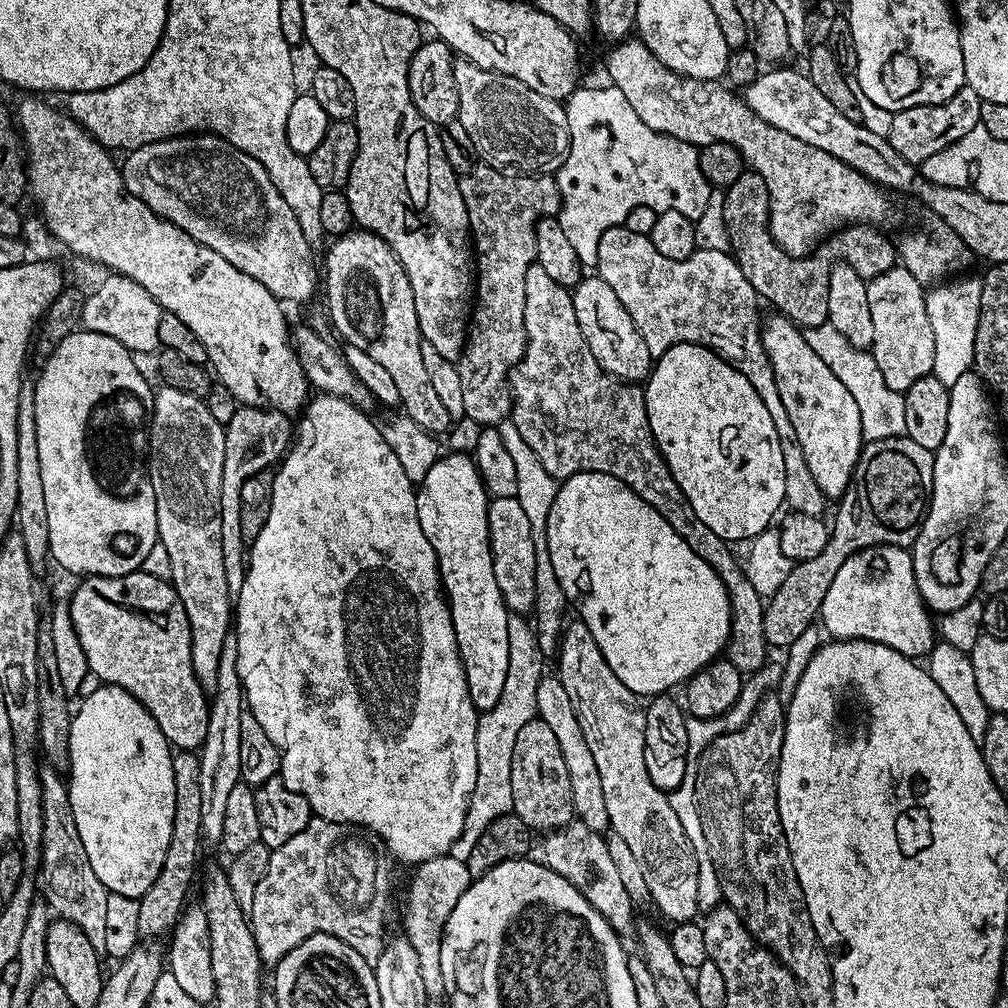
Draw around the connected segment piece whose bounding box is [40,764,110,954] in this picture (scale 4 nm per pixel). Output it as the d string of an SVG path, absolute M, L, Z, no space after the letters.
M43 765L40 770L43 800L43 840L42 862L50 894L46 901L51 911L62 920L70 921L78 926L86 938L90 938L90 946L96 953L104 952L106 946L106 917L108 888L102 886L90 860L86 856L86 848L79 837L78 826L74 821L73 806L70 805L67 781L50 765Z

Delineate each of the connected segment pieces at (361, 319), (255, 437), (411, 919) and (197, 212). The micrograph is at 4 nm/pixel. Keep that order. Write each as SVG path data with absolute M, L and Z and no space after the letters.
M353 230L345 236L335 237L331 243L327 245L328 257L322 260L322 292L328 295L326 316L331 327L332 324L336 327L344 344L358 346L362 354L370 354L374 362L379 362L390 373L390 378L394 378L394 386L398 386L403 415L418 422L422 430L441 434L454 424L454 417L446 414L446 406L442 406L442 401L438 399L438 394L430 383L430 374L426 374L426 366L422 363L422 337L418 314L414 310L414 290L410 290L410 278L406 278L402 262L398 262L388 243L373 232Z
M240 406L234 418L224 425L226 458L222 462L222 558L226 566L228 591L233 594L242 590L246 571L246 546L242 542L242 485L254 474L275 465L289 451L292 424L288 420L291 419L285 413L271 408Z
M451 854L430 858L426 862L415 865L413 872L416 873L408 884L408 901L404 904L403 931L420 959L422 982L426 986L429 997L443 997L446 992L446 973L442 970L444 927L454 906L458 906L458 898L462 898L465 890L472 885L474 877L470 874L467 863L454 858Z
M177 134L131 149L125 156L128 157L124 164L122 160L122 171L126 190L130 190L134 198L142 198L156 216L169 220L202 246L210 246L214 254L222 254L222 258L226 258L230 266L238 266L242 274L258 278L281 302L308 300L318 292L318 260L312 257L313 245L306 242L306 234L302 234L294 210L286 206L286 198L278 194L262 162L215 134Z

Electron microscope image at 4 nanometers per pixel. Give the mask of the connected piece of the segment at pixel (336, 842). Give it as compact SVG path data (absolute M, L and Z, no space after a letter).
M314 818L290 842L271 849L270 862L258 891L254 894L254 906L250 913L252 933L260 951L260 963L275 966L294 946L306 942L314 934L330 934L346 946L354 946L366 962L375 965L386 943L384 936L384 915L388 912L388 899L392 896L393 857L384 845L384 839L375 836L368 828L356 824L343 824Z

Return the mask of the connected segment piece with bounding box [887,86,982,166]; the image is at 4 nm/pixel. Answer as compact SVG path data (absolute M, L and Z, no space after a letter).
M965 86L941 104L910 106L901 112L894 112L888 142L902 154L902 158L919 166L926 158L930 158L930 154L938 154L938 150L946 150L946 146L957 144L963 136L970 134L970 130L978 127L981 103L978 94Z

